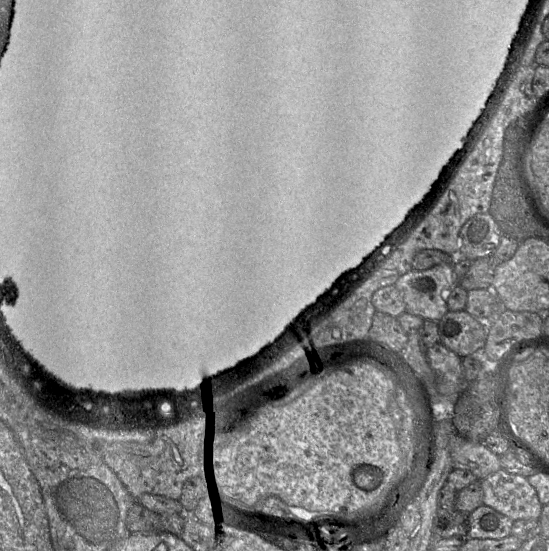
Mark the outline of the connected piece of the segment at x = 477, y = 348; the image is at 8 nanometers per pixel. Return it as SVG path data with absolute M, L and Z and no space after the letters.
M466 310L448 312L439 322L440 343L461 358L480 355L487 339L487 324Z

